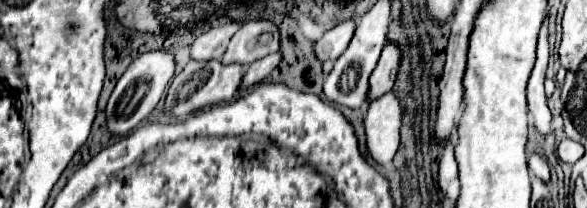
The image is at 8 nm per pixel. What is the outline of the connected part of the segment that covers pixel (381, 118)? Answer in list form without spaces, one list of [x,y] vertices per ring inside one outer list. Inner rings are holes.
[[[393,90],[369,104],[365,116],[367,148],[373,160],[383,166],[391,164],[399,148],[403,112],[405,108],[401,104],[401,98]]]

